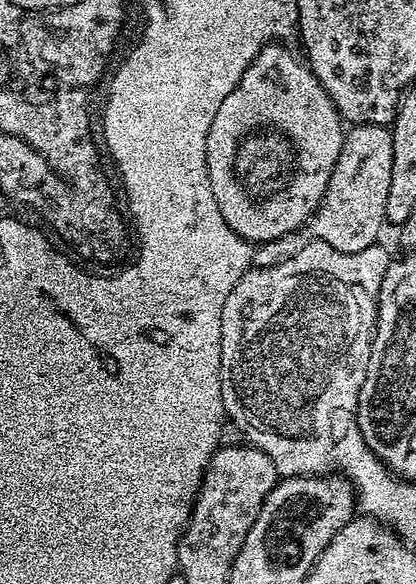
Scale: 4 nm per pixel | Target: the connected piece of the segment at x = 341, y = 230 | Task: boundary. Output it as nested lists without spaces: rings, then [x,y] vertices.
[[[354,125],[345,132],[342,140],[342,148],[340,149],[340,157],[336,161],[336,165],[332,169],[332,177],[326,186],[326,192],[322,198],[322,203],[314,212],[314,216],[309,221],[308,232],[310,231],[309,238],[319,243],[327,243],[332,245],[332,249],[336,249],[340,253],[360,253],[360,249],[368,249],[375,246],[379,242],[378,234],[381,233],[382,227],[386,223],[386,214],[384,213],[384,205],[388,202],[388,185],[392,177],[392,137],[390,131],[385,127],[367,127],[365,125]]]

